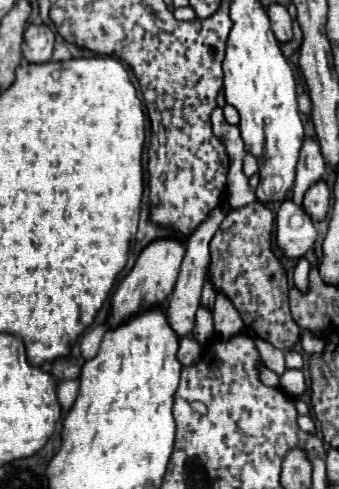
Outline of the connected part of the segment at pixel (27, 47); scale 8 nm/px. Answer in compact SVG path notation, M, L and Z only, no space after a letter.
M39 24L39 26L29 26L25 30L25 40L23 40L23 56L29 62L49 62L51 52L55 44L55 34L49 26Z

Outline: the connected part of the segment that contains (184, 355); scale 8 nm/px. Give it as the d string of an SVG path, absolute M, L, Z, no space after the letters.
M183 336L179 340L179 350L177 350L177 360L183 366L191 366L197 364L201 356L201 344L193 338L193 336Z

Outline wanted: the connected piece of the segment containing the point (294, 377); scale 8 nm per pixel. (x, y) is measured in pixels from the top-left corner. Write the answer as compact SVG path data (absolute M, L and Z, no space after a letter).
M287 370L281 376L281 388L283 388L283 392L287 392L289 396L295 396L295 398L299 398L301 394L305 394L307 384L305 384L303 372L301 370Z

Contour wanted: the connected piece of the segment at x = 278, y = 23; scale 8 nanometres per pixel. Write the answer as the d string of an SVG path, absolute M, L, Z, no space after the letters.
M271 4L267 8L267 12L269 12L269 18L271 18L271 30L275 32L277 40L281 44L289 42L293 38L293 20L291 20L287 8L281 6L281 4Z

